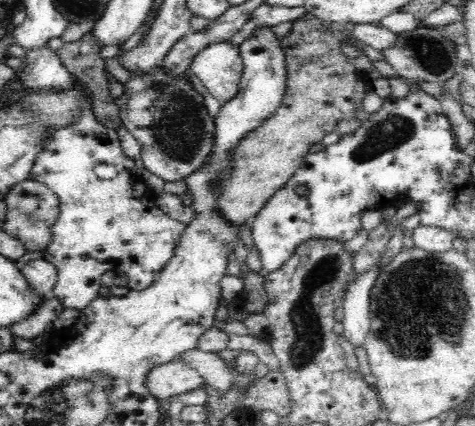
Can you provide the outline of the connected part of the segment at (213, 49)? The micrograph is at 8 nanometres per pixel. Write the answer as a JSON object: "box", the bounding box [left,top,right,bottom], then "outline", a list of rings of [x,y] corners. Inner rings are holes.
{"box":[192,41,243,103],"outline":[[[218,41],[205,46],[192,61],[192,71],[220,103],[236,97],[240,88],[243,60],[240,47],[230,41]]]}

